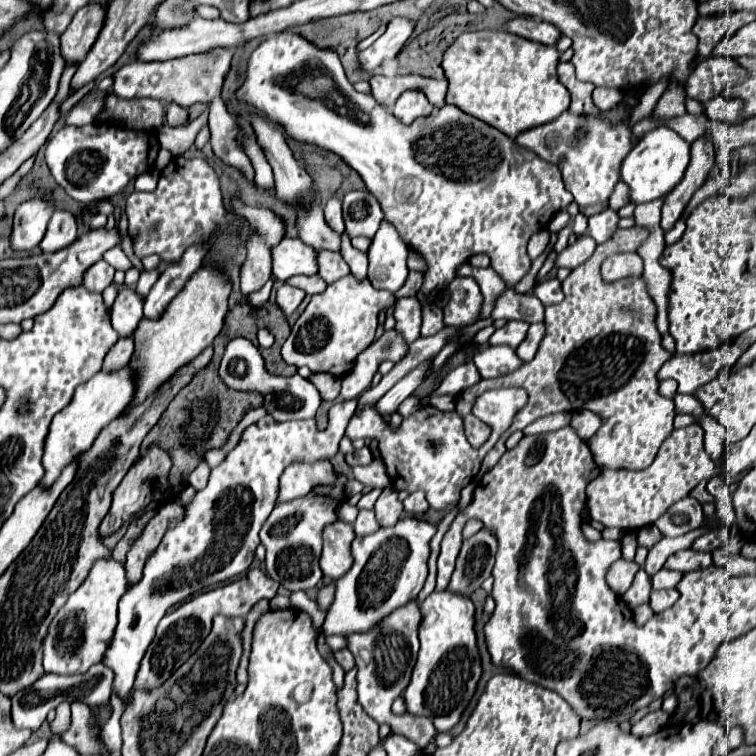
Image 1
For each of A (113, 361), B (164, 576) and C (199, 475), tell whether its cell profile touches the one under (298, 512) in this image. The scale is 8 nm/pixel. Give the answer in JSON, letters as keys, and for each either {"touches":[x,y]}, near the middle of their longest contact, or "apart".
{"A":"apart","B":{"touches":[264,523]},"C":"apart"}

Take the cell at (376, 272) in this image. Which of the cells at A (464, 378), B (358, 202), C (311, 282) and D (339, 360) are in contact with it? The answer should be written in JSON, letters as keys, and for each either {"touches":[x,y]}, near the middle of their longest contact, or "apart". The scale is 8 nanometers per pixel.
{"A":"apart","B":{"touches":[377,229]},"C":"apart","D":{"touches":[378,288]}}

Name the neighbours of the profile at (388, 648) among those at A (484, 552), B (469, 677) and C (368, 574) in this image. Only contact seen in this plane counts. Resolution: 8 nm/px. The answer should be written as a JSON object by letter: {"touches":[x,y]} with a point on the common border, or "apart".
{"A":"apart","B":{"touches":[418,650]},"C":{"touches":[381,618]}}

